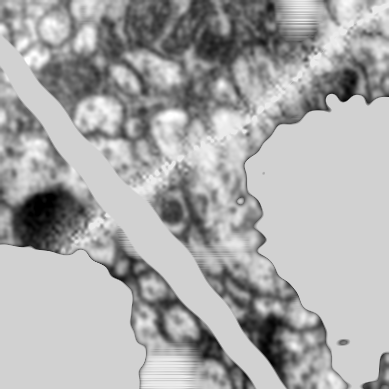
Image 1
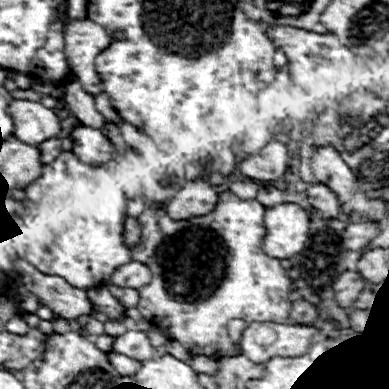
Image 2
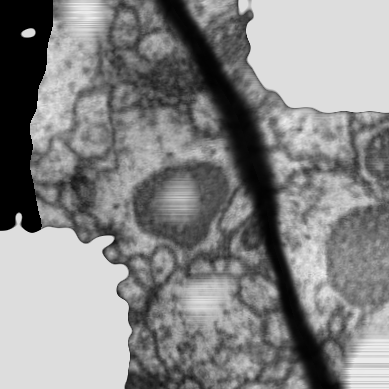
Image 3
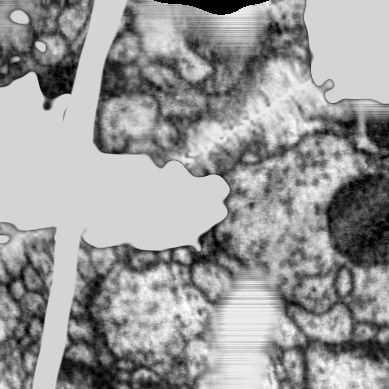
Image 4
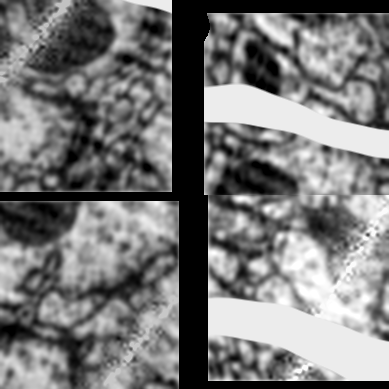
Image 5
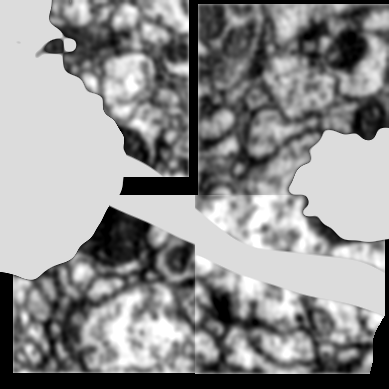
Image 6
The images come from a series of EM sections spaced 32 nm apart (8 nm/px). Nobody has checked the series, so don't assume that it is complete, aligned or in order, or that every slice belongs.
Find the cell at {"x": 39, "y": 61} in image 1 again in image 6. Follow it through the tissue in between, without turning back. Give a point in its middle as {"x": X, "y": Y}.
{"x": 78, "y": 10}

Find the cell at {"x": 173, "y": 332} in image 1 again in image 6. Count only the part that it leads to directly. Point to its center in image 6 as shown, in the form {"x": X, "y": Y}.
{"x": 202, "y": 346}

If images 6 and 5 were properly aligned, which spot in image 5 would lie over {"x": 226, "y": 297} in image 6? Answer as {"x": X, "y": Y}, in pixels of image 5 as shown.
{"x": 131, "y": 270}

